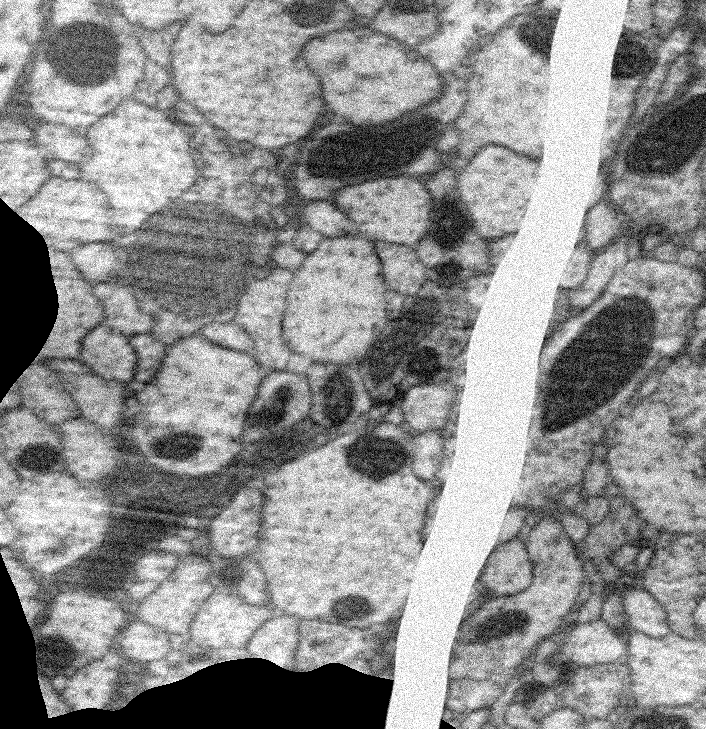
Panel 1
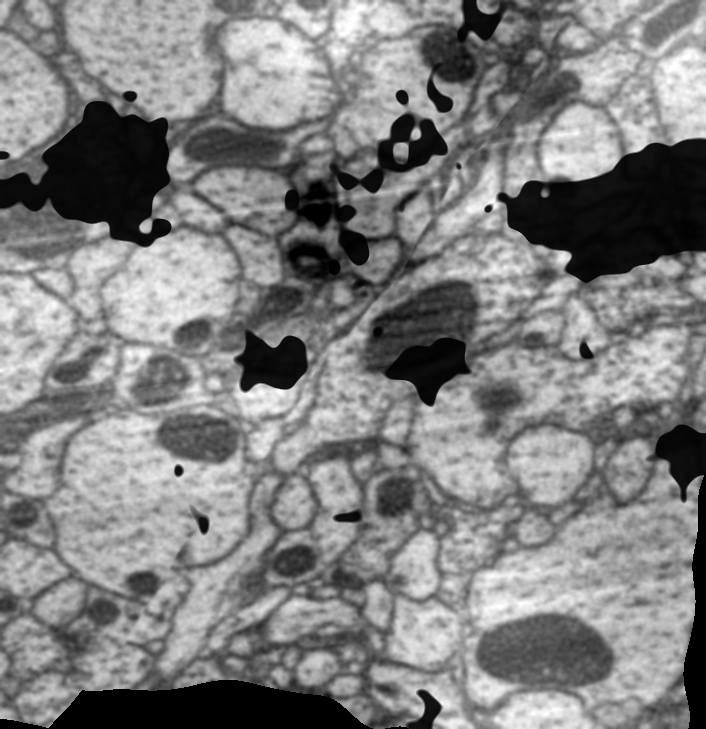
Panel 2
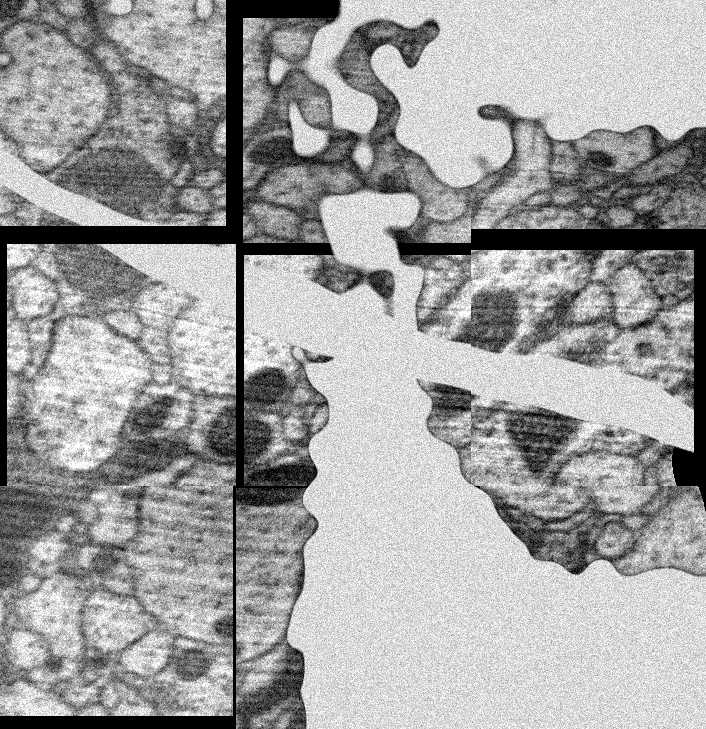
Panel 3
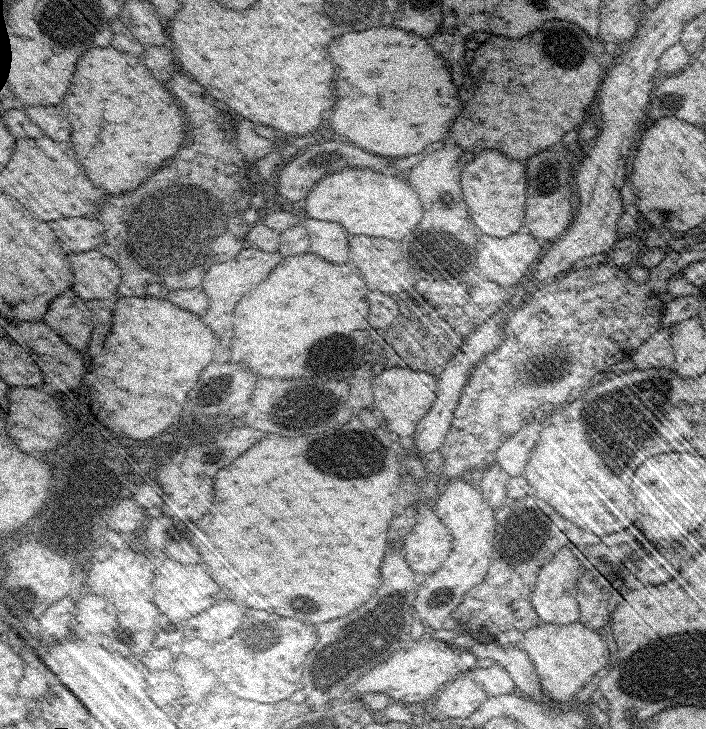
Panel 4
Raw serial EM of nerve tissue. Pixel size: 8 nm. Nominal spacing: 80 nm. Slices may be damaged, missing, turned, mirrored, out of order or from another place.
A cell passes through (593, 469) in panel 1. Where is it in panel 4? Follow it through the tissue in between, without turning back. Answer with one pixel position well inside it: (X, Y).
(513, 456)

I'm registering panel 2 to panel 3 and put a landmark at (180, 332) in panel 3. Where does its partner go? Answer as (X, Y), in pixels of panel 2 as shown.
(112, 286)

